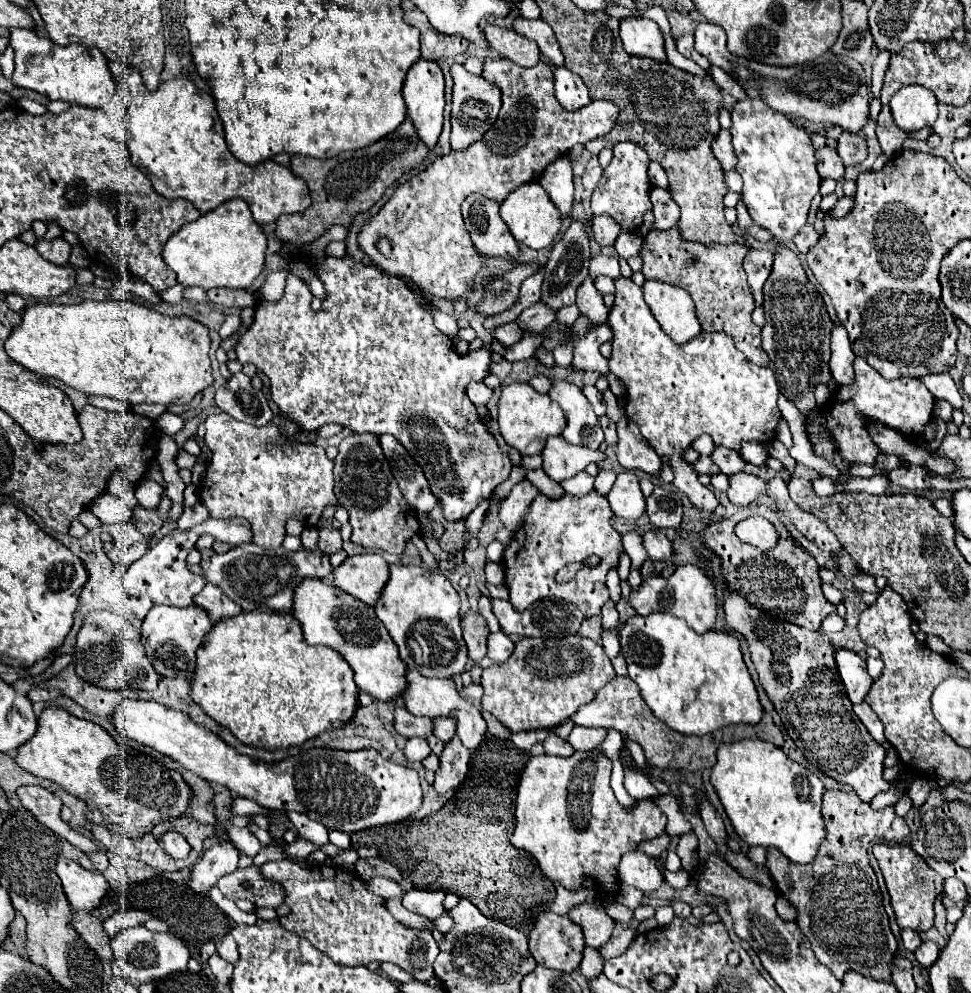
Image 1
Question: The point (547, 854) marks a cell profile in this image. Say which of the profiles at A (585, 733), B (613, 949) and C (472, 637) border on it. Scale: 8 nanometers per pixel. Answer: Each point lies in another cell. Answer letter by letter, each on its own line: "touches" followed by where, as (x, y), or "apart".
A: touches (586, 751)
B: apart
C: apart

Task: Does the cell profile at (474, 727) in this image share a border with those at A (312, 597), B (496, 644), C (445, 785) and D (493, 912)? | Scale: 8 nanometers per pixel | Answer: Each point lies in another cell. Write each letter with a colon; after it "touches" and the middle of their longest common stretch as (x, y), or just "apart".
A: touches (407, 683)
B: apart
C: touches (463, 743)
D: touches (480, 744)

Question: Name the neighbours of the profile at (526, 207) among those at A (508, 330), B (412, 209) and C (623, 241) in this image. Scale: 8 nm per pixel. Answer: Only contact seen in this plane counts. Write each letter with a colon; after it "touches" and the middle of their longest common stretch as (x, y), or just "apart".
A: apart
B: touches (516, 188)
C: apart

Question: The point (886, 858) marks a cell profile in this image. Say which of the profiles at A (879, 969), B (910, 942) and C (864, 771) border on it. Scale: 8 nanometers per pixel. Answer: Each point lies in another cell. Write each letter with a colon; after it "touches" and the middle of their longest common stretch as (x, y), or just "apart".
A: touches (889, 843)
B: touches (912, 929)
C: apart

